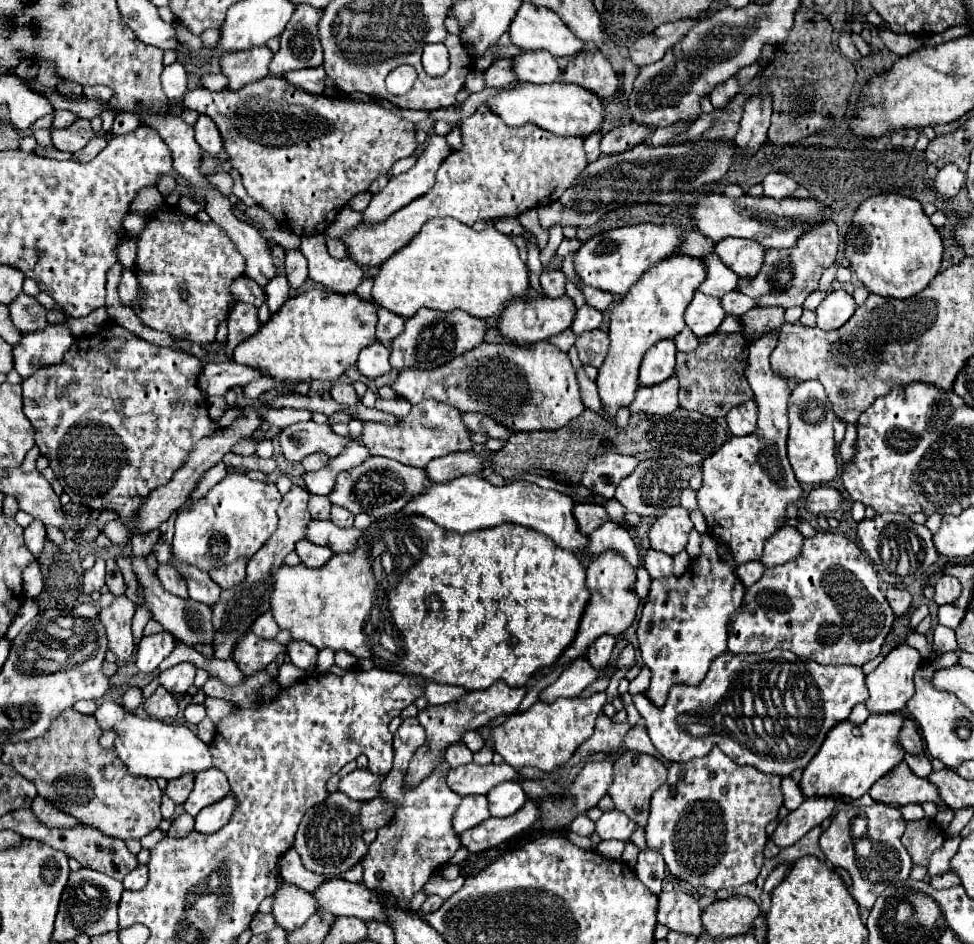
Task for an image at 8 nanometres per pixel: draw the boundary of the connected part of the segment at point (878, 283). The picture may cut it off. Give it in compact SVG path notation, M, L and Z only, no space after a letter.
M896 193L866 199L858 207L846 235L846 257L858 281L870 293L894 299L906 299L924 291L940 271L942 251L940 233L930 223L922 205Z

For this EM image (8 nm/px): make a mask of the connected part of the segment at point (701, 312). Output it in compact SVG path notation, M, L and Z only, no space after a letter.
M694 293L694 299L690 301L690 305L684 313L686 325L698 337L712 335L716 331L716 327L722 323L724 317L726 317L726 313L720 305L720 299L708 297L708 295L702 295L702 293Z

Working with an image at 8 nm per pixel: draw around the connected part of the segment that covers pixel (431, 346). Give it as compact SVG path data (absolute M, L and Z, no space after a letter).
M420 309L414 317L406 319L406 329L392 341L390 365L392 369L436 369L452 359L464 355L476 345L484 343L486 337L486 321L476 319L464 311L432 311Z

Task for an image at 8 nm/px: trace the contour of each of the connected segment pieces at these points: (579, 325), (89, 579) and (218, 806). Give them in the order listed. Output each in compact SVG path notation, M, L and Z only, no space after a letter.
M584 305L578 309L576 317L574 317L574 323L572 323L572 331L576 335L584 333L584 331L592 331L592 329L598 329L602 323L602 311L590 307L590 305Z
M98 557L96 565L84 573L84 593L86 595L92 595L92 591L102 589L104 573L106 573L106 561L102 557Z
M230 791L228 797L220 799L218 803L212 803L210 807L204 807L196 815L196 827L194 829L200 833L220 831L220 827L224 827L226 821L230 821L234 811L236 811L236 795Z

